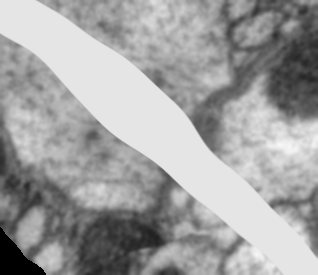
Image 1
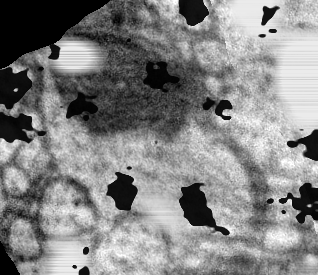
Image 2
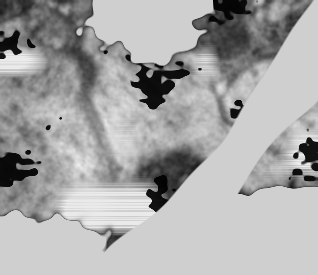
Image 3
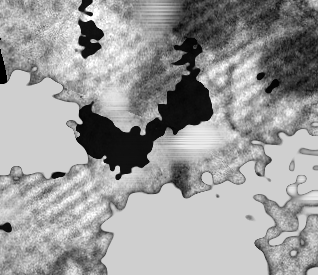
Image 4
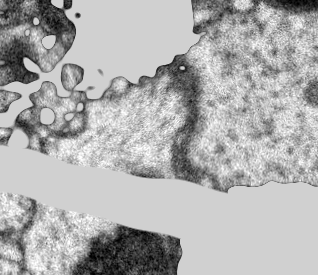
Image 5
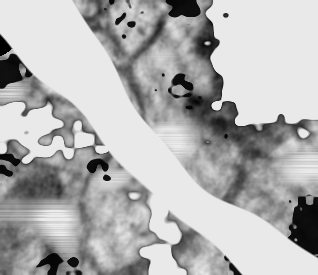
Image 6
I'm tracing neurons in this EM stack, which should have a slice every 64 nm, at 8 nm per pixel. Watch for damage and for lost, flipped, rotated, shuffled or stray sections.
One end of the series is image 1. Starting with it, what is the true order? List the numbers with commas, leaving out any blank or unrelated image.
1, 4, 5, 2, 6, 3

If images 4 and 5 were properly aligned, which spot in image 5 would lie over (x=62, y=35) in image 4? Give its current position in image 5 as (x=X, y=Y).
(x=251, y=48)

